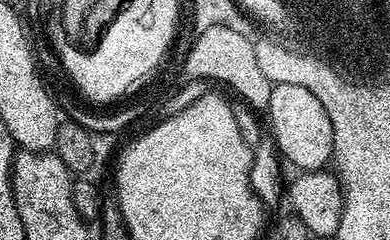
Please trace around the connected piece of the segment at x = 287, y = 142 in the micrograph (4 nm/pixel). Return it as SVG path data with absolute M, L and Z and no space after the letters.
M278 84L270 93L270 105L266 118L272 122L270 132L279 148L279 154L287 158L301 172L318 171L329 166L332 156L332 133L330 118L326 117L318 97L314 97L302 85Z

